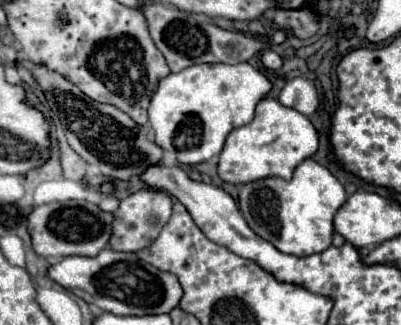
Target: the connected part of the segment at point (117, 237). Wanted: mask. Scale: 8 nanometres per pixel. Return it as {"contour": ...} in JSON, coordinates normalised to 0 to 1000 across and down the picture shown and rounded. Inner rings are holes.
{"contour":[[[354,582],[314,612],[299,618],[299,637],[284,649],[284,680],[279,680],[279,729],[269,742],[269,760],[284,772],[349,772],[369,754],[384,748],[389,723],[399,723],[399,698],[419,686],[429,662],[429,612],[409,588],[384,588],[384,582]],[[369,668],[374,668],[374,698],[369,698]],[[374,729],[374,748],[369,748]]]}

